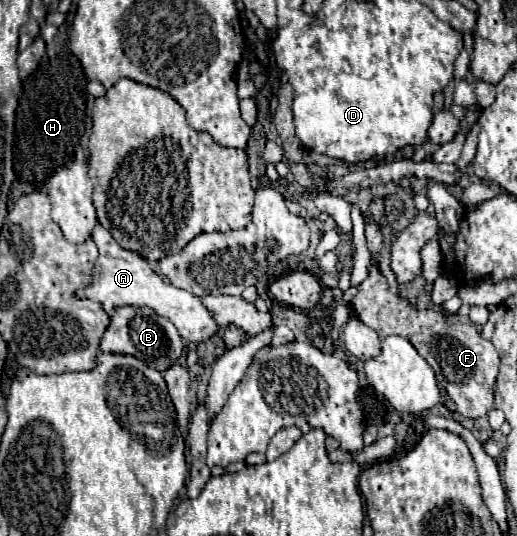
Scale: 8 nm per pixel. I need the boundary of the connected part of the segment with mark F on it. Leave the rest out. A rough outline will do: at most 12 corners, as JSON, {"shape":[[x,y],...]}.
{"shape":[[378,264],[352,298],[380,338],[408,336],[462,416],[492,410],[500,356],[388,286]]}

